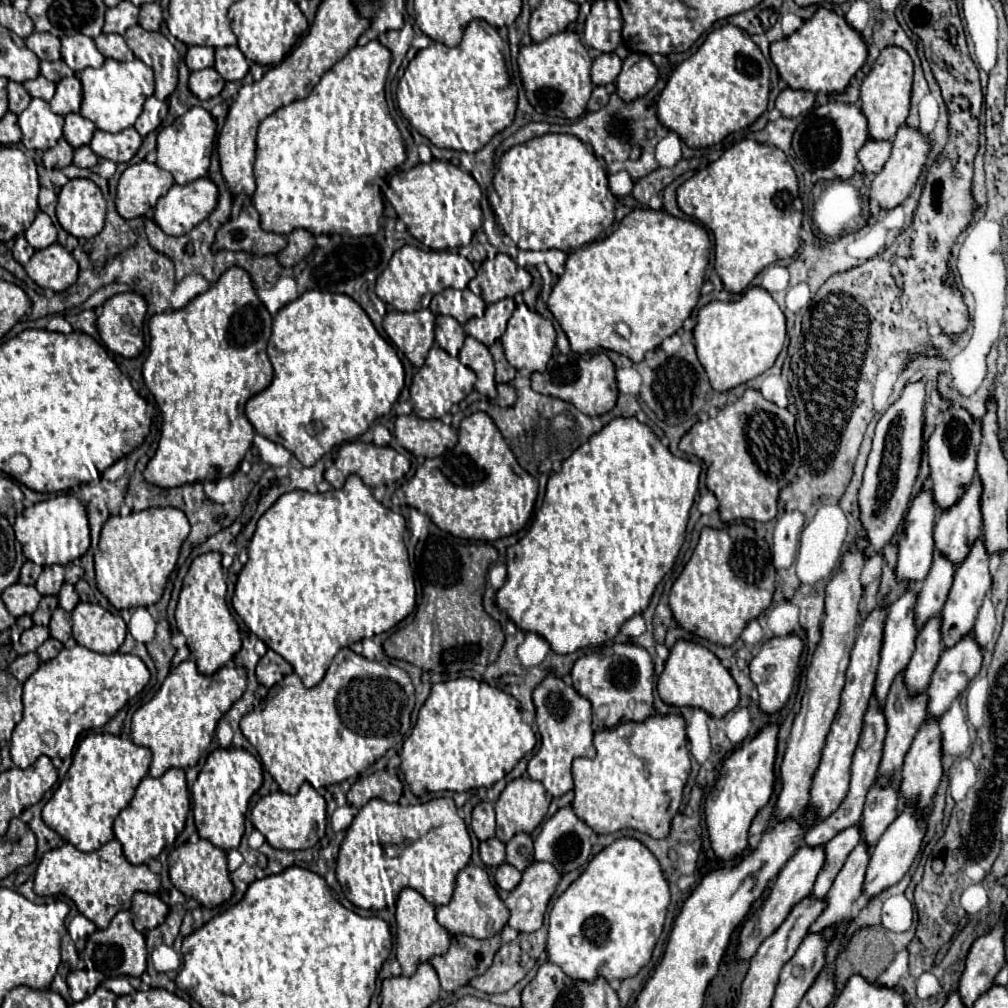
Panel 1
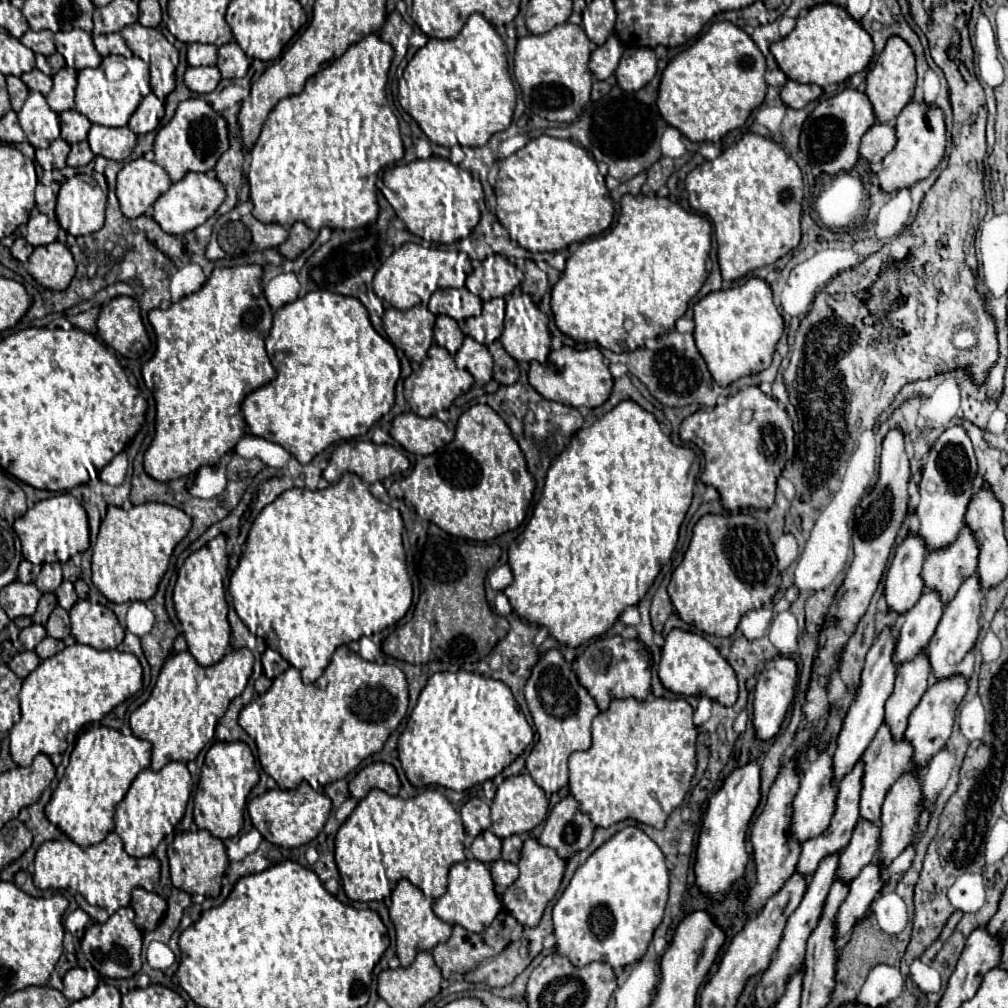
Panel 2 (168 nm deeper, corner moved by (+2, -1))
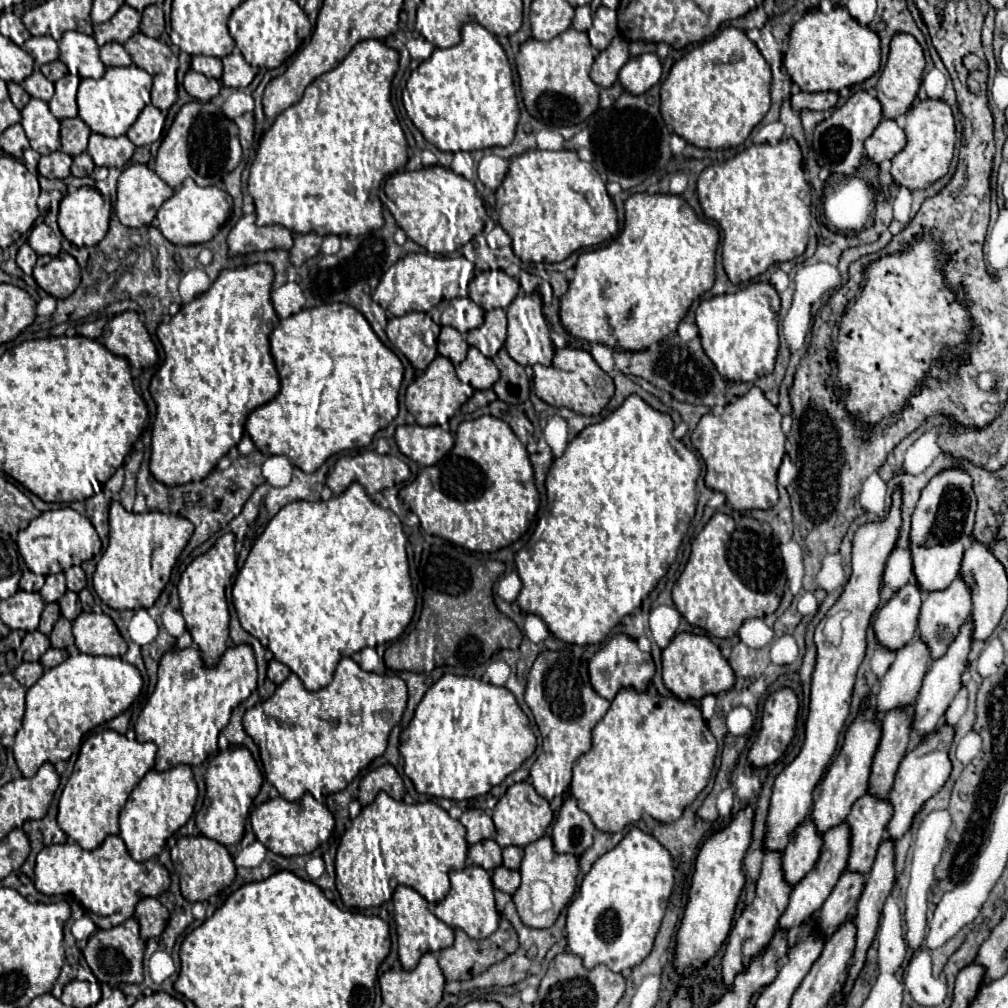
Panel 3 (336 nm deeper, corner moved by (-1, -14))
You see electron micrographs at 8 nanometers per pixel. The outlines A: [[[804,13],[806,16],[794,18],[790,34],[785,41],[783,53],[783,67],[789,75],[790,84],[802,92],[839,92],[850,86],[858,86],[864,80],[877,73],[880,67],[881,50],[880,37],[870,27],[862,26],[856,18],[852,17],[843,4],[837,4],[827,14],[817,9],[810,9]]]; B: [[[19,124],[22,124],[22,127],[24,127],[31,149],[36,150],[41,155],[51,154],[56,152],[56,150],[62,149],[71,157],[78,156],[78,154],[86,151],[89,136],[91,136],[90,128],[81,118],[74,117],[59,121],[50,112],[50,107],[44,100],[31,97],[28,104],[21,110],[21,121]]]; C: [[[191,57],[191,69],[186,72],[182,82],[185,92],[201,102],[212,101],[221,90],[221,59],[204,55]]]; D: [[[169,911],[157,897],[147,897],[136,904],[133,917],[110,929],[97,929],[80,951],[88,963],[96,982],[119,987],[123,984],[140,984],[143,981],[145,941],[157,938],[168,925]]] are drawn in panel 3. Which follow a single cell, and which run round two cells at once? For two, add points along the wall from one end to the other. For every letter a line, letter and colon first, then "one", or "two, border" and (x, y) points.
A: one
B: two, border (61, 121), (59, 127), (61, 148)
C: two, border (191, 69), (193, 68), (219, 80)
D: two, border (132, 917), (137, 922), (139, 936), (144, 941)

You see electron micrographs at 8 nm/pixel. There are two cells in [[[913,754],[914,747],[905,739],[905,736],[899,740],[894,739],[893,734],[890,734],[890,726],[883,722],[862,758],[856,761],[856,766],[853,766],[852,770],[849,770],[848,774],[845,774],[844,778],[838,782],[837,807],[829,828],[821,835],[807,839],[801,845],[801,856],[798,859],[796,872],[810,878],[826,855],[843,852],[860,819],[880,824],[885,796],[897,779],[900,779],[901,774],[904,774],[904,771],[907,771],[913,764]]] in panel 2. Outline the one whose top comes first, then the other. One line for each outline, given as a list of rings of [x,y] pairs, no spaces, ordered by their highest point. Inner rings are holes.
[[[883,722],[875,734],[875,738],[862,755],[863,774],[861,799],[858,804],[860,818],[866,822],[880,824],[881,808],[889,789],[900,779],[901,774],[913,764],[914,747],[902,736],[897,740],[890,734],[890,726]]]
[[[860,758],[856,761],[856,766],[853,766],[852,770],[849,770],[848,774],[845,774],[844,778],[838,782],[837,807],[835,808],[829,828],[823,831],[821,835],[807,839],[807,841],[804,841],[801,845],[801,856],[798,859],[796,872],[806,875],[806,878],[810,878],[813,873],[815,873],[817,866],[819,866],[819,862],[823,860],[826,855],[837,854],[837,852],[843,852],[845,850],[845,847],[847,847],[851,840],[857,822],[861,819],[858,804],[861,799],[862,774],[863,762],[862,758]]]

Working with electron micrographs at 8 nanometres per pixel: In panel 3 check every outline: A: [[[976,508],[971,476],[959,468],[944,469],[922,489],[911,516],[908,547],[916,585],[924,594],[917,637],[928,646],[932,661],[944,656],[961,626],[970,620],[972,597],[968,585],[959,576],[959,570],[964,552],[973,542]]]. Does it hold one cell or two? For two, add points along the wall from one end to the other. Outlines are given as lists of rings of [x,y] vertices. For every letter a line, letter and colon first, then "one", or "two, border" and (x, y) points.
A: two, border (958, 576), (947, 587), (924, 594)

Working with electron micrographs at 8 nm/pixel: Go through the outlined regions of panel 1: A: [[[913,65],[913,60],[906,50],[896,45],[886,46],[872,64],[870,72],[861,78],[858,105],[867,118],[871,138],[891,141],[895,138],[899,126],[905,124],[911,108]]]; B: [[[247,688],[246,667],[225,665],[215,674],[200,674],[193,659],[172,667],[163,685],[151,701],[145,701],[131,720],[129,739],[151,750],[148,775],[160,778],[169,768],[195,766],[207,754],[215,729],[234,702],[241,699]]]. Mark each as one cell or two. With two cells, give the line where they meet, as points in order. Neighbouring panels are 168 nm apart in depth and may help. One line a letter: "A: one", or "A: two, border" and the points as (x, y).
A: one
B: one

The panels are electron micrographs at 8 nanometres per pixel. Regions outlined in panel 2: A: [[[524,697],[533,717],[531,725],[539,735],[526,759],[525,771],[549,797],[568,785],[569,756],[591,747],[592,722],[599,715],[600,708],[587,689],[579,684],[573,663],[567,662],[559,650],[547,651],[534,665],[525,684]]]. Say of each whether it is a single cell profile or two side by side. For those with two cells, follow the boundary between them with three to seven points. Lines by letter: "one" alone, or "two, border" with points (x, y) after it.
A: one

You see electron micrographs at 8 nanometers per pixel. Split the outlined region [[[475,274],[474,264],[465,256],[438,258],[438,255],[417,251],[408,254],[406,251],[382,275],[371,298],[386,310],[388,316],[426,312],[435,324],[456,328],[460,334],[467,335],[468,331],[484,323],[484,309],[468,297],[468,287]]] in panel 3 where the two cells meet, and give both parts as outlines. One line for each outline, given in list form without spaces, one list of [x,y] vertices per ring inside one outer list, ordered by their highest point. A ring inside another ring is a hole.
[[[404,252],[379,280],[378,287],[372,293],[372,299],[378,303],[388,316],[404,316],[408,312],[426,312],[442,300],[468,297],[469,284],[474,278],[475,266],[465,256],[438,258],[438,255]]]
[[[469,297],[442,300],[431,308],[429,315],[435,324],[456,328],[462,335],[484,323],[484,309]]]

